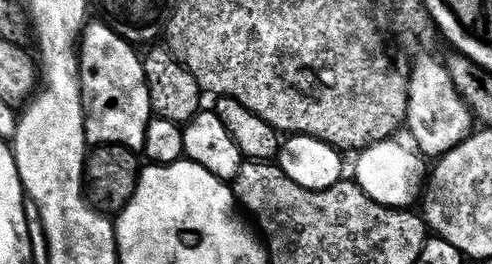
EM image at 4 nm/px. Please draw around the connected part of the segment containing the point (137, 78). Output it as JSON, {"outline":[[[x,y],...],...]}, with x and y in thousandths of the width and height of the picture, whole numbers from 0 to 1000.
{"outline":[[[179,76],[169,98],[165,152],[157,174],[161,193],[161,311],[169,348],[169,447],[173,451],[173,511],[185,557],[213,549],[252,549],[256,564],[289,568],[295,542],[295,496],[311,451],[303,330],[291,265],[291,216],[274,205],[274,186],[234,110],[215,95],[215,76]]]}

